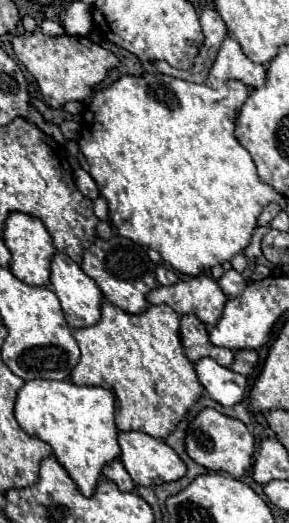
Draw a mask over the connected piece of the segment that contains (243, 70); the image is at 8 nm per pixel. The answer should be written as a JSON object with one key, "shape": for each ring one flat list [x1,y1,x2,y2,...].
{"shape":[[231,35,223,41,207,81,211,87,219,87,229,79,239,79,249,87,261,87,267,79,265,67,253,63]]}

